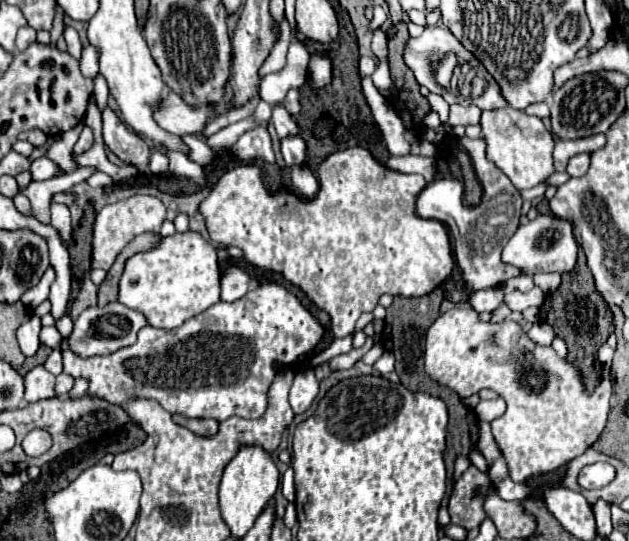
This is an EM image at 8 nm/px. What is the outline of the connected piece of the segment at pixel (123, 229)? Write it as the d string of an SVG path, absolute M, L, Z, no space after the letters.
M130 196L126 200L114 202L114 204L106 204L98 214L96 214L96 222L94 222L94 242L92 242L92 268L102 268L102 270L110 270L110 266L114 264L116 256L120 254L120 250L138 234L144 232L160 232L160 226L166 218L166 208L162 204L160 198L156 196Z

